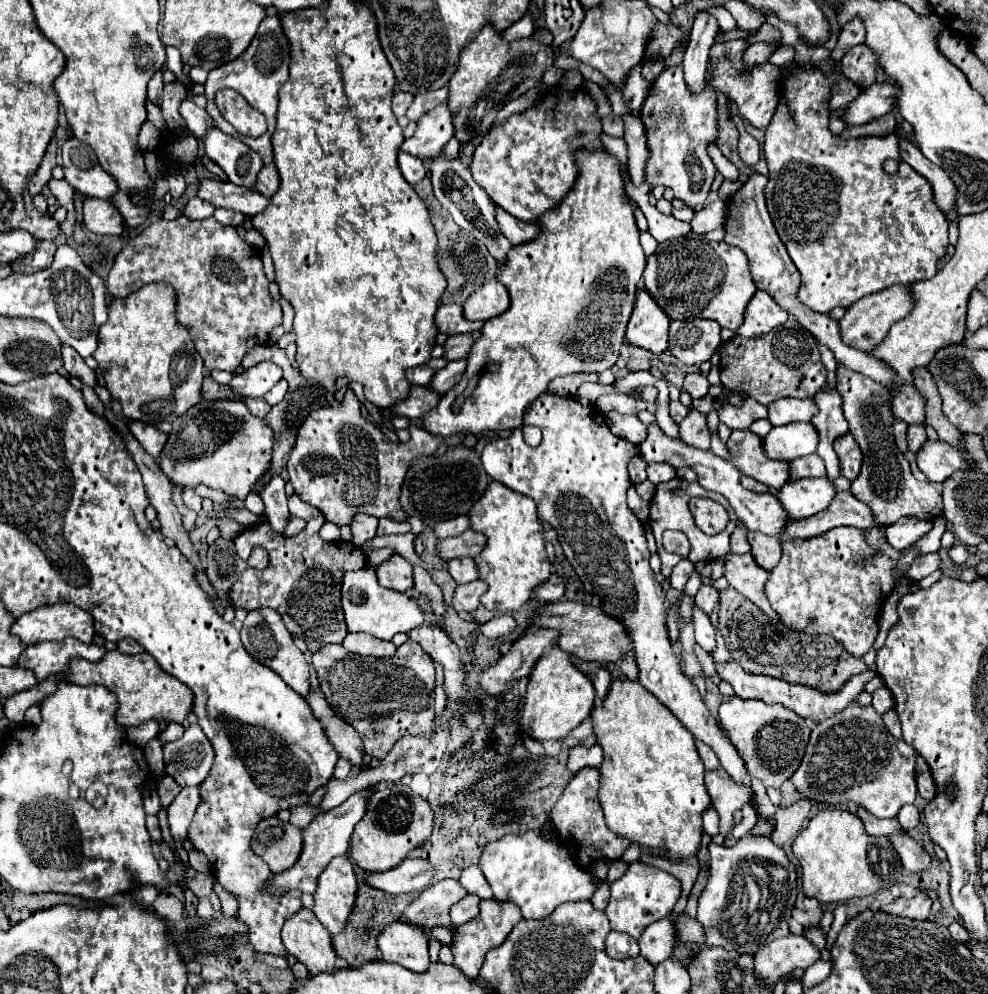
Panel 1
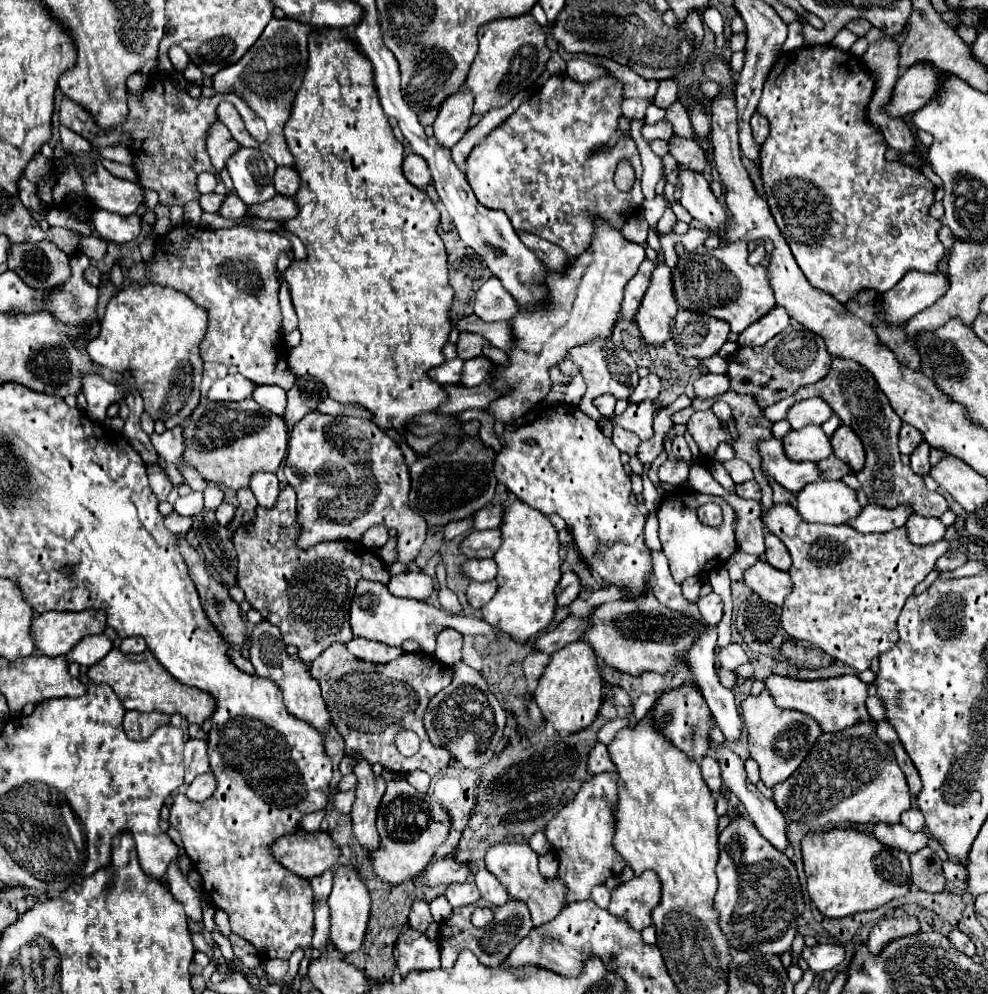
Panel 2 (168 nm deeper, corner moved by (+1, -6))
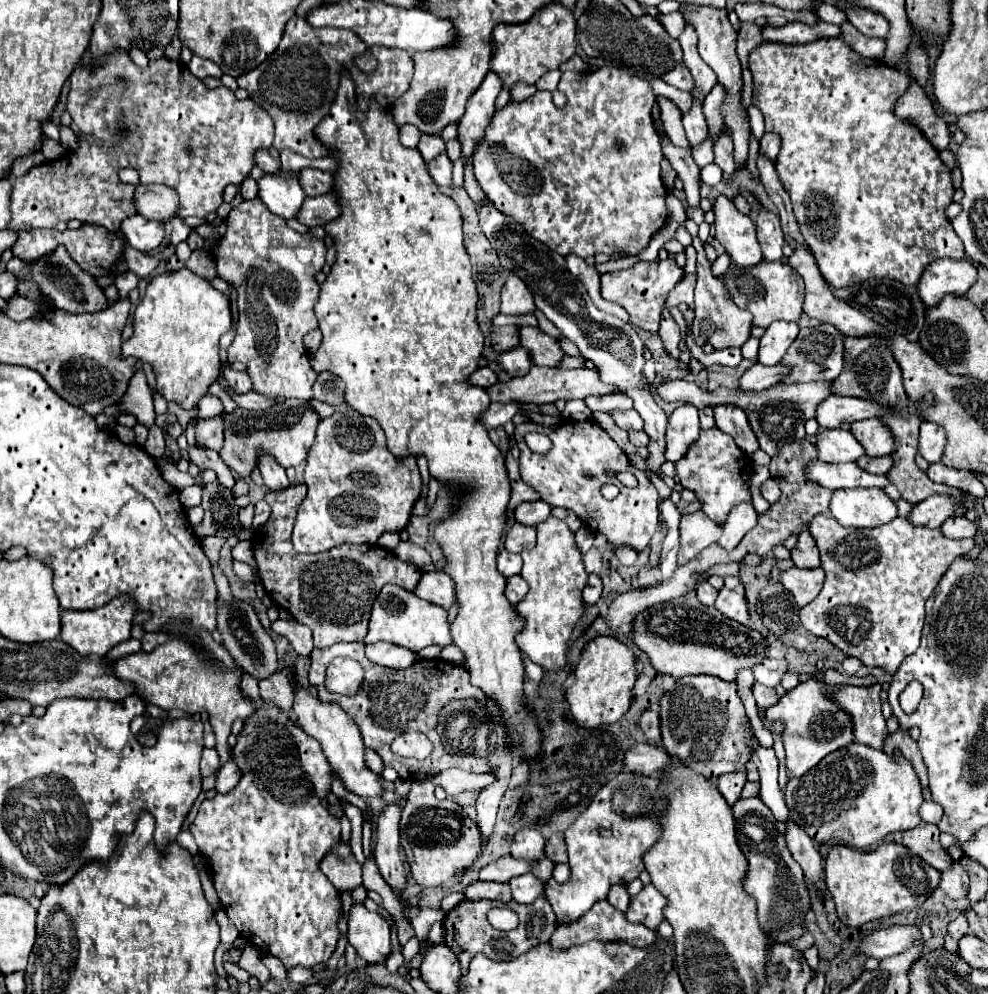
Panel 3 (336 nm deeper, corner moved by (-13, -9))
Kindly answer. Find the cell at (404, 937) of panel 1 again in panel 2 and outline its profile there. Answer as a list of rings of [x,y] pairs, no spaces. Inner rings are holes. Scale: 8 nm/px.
[[[408,929],[396,943],[398,949],[398,969],[400,975],[406,975],[414,969],[438,969],[440,951],[438,947],[420,931]]]

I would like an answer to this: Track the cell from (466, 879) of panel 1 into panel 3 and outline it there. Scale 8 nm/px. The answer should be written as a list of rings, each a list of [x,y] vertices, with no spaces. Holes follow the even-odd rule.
[[[524,874],[524,876],[516,876],[510,880],[512,886],[512,896],[516,902],[520,904],[530,904],[534,902],[538,896],[544,894],[544,882],[538,880],[534,874]]]

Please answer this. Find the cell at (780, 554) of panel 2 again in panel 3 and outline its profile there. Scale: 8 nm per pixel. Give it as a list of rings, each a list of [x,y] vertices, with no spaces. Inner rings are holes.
[[[804,530],[798,536],[798,544],[792,550],[792,560],[798,568],[818,568],[820,566],[820,556],[818,556],[818,546],[814,544],[814,538],[810,536],[808,530]]]

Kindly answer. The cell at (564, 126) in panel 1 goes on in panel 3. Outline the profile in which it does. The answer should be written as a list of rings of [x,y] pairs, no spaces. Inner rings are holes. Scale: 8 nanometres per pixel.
[[[602,66],[598,72],[564,72],[560,82],[558,82],[558,90],[566,94],[568,102],[564,108],[556,108],[552,102],[552,94],[550,92],[536,92],[534,96],[530,96],[524,102],[508,102],[508,106],[504,106],[500,110],[500,114],[496,114],[492,118],[492,122],[486,128],[484,138],[476,144],[474,148],[474,176],[480,184],[480,188],[484,190],[484,194],[490,198],[490,202],[506,216],[512,216],[514,220],[518,220],[518,224],[522,224],[522,228],[534,236],[536,240],[540,240],[542,244],[546,244],[550,250],[568,256],[568,254],[576,254],[580,258],[588,258],[588,256],[596,256],[600,252],[606,254],[626,254],[626,256],[636,256],[638,252],[642,252],[650,238],[666,224],[668,220],[668,208],[666,208],[666,194],[668,190],[664,188],[664,182],[660,178],[660,162],[664,160],[662,156],[662,142],[660,136],[656,134],[654,126],[652,126],[652,118],[650,118],[650,110],[654,106],[654,92],[650,88],[650,84],[640,78],[630,74],[628,70],[616,68],[616,66]]]

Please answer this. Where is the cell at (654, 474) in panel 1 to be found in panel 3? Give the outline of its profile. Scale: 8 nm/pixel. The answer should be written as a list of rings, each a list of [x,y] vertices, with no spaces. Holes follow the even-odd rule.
[[[718,428],[700,430],[700,438],[676,462],[676,472],[680,476],[680,484],[696,494],[702,502],[702,512],[706,512],[706,516],[710,516],[716,524],[724,524],[734,506],[742,502],[752,504],[752,460],[726,432],[720,432]]]

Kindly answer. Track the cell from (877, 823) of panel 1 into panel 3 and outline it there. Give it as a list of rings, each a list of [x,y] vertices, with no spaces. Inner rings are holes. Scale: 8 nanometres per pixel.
[[[918,824],[916,828],[904,832],[904,842],[902,844],[908,846],[912,852],[916,852],[924,862],[928,862],[936,870],[944,872],[946,868],[950,868],[950,864],[954,864],[954,860],[950,858],[948,850],[942,848],[938,836],[940,836],[938,826]]]

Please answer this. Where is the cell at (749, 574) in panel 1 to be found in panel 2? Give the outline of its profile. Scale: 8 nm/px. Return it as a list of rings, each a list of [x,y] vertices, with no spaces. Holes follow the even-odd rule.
[[[756,561],[752,567],[748,567],[742,575],[742,581],[746,587],[750,587],[762,601],[772,605],[782,605],[784,597],[792,589],[792,581],[788,573],[774,569],[766,561]]]

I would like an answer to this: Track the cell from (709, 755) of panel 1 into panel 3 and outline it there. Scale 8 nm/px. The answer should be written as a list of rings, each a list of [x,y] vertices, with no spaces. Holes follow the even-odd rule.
[[[740,770],[740,772],[730,772],[730,774],[722,774],[720,780],[718,780],[718,790],[720,794],[724,796],[724,800],[732,806],[738,798],[740,798],[740,792],[746,784],[746,770]]]

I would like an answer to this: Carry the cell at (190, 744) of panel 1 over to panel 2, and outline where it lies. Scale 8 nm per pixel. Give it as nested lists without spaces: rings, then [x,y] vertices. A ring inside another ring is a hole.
[[[188,739],[184,747],[184,783],[192,783],[198,775],[208,771],[208,753],[204,739]]]

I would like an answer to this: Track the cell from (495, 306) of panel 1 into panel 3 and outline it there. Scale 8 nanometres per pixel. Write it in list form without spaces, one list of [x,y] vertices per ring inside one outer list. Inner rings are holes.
[[[510,274],[508,282],[502,288],[502,314],[512,314],[512,316],[520,316],[520,314],[530,314],[534,312],[534,296],[530,296],[530,290],[526,288],[526,284],[522,284],[522,280],[518,280],[518,276]]]

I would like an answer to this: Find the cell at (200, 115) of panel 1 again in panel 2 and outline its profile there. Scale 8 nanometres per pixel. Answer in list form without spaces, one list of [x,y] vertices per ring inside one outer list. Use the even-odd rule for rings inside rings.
[[[216,121],[216,125],[212,125],[212,129],[208,129],[206,149],[208,149],[214,169],[222,171],[222,165],[238,149],[238,143],[232,139],[230,131],[220,121]]]

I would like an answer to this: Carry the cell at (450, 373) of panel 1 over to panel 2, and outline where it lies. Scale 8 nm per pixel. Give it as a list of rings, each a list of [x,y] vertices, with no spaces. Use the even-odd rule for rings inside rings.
[[[474,357],[464,363],[464,373],[460,373],[460,383],[464,387],[476,387],[488,379],[488,373],[492,371],[492,361],[486,357]]]

